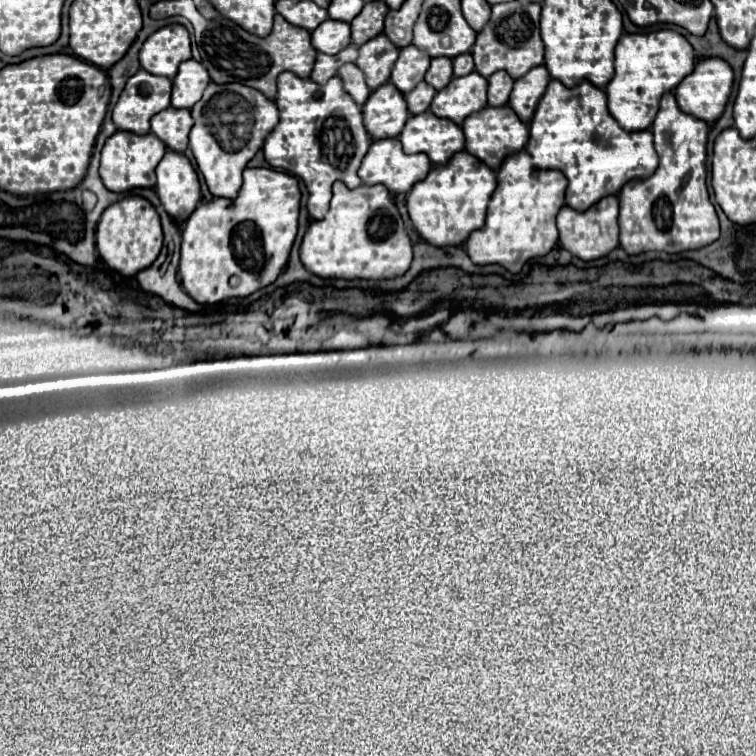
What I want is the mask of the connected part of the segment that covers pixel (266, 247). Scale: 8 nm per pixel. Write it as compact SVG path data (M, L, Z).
M246 168L238 198L200 204L186 222L180 250L180 280L198 304L244 298L272 284L288 262L298 230L300 190L292 174L272 168Z

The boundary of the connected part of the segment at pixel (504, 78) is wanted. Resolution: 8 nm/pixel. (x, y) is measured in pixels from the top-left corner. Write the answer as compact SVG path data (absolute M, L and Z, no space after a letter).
M504 70L494 72L488 78L488 106L504 106L504 104L508 104L512 86L514 86L514 80L508 76L508 72L504 72Z

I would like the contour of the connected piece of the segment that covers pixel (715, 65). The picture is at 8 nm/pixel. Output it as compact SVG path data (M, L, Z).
M702 58L702 60L698 60L694 72L688 74L678 84L676 102L682 112L692 114L704 122L716 122L724 112L724 106L732 92L732 84L734 84L734 74L732 74L732 68L728 66L728 62L724 62L722 58Z

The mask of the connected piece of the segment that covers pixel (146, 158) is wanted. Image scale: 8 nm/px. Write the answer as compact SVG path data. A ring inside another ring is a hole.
M118 130L112 134L104 148L102 148L102 160L100 160L100 178L104 186L112 192L128 192L132 188L154 188L156 186L156 174L154 168L166 154L166 146L162 140L158 140L154 134L132 134Z

